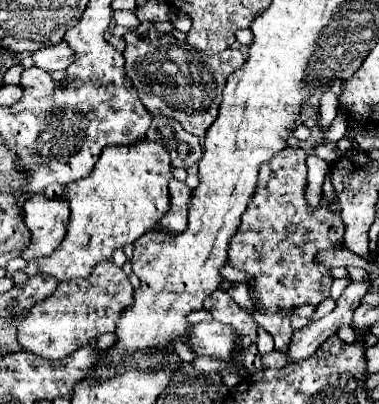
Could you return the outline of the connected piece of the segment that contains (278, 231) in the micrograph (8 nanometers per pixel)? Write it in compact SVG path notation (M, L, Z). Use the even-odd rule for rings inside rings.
M286 147L280 153L276 153L268 163L262 165L258 177L258 189L254 191L254 197L250 199L246 213L242 213L242 223L238 227L238 233L230 241L228 265L248 271L254 277L250 287L256 291L258 299L256 311L260 311L262 315L276 315L280 309L284 311L284 315L290 317L294 307L320 305L326 297L330 297L332 277L328 269L314 263L314 259L318 251L336 249L342 243L344 221L338 213L328 211L326 199L322 199L316 211L308 211L304 201L304 191L306 191L306 153L296 147Z

